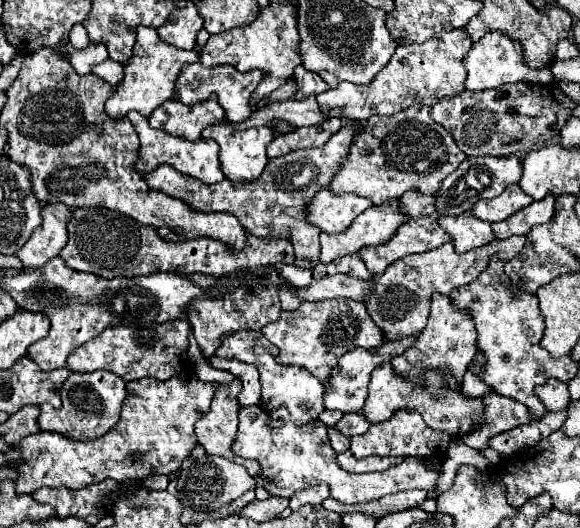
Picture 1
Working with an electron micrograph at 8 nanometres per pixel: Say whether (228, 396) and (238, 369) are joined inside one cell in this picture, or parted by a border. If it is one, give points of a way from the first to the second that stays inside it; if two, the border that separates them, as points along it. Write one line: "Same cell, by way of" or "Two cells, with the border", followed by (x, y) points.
Two cells, with the border (236, 379), (241, 381), (242, 385), (242, 391), (238, 396), (238, 401), (241, 407)

